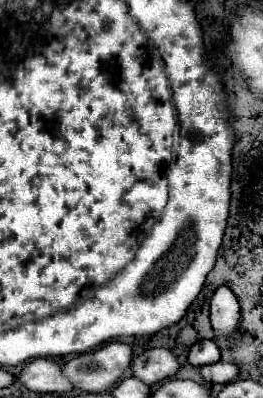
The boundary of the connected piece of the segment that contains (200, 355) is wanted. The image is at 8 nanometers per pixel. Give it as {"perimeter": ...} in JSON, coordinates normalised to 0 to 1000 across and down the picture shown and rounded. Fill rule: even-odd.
{"perimeter":[[[757,857],[719,882],[719,912],[741,922],[810,917],[825,907],[833,907],[833,872],[817,867],[817,857]]]}

